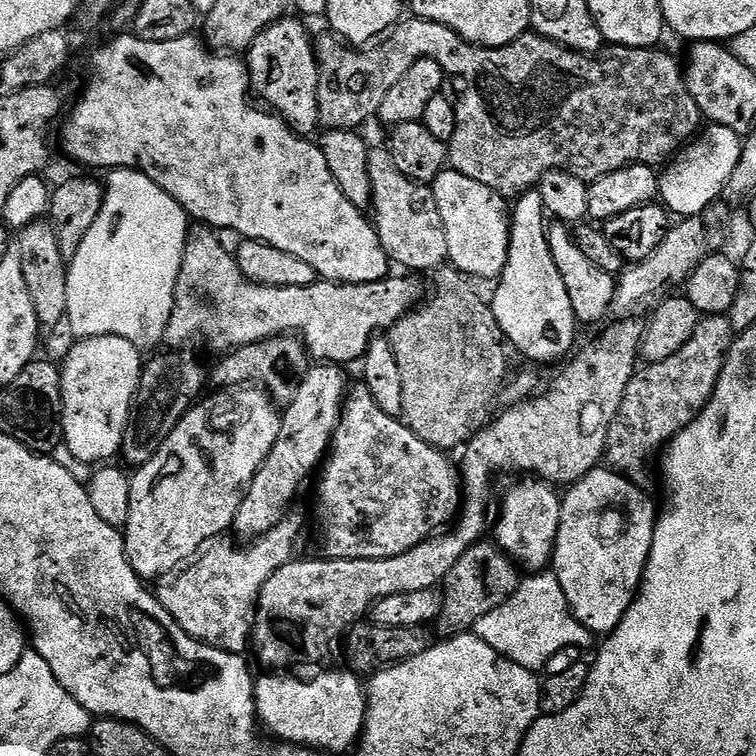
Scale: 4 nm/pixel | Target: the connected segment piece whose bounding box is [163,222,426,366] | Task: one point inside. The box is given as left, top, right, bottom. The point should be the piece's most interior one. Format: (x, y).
(215, 303)

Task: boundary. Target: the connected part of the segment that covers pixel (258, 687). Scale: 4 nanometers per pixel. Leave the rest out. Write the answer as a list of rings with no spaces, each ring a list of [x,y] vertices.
[[[324,672],[313,680],[295,680],[292,674],[264,674],[255,681],[256,715],[269,737],[301,748],[314,748],[317,753],[348,752],[357,747],[364,734],[368,693],[357,673]]]

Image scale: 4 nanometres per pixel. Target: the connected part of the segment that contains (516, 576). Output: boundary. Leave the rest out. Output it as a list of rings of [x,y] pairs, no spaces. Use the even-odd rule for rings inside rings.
[[[481,542],[472,545],[470,550],[466,550],[466,554],[462,554],[462,558],[458,558],[458,562],[454,562],[454,570],[450,570],[450,574],[442,582],[444,605],[434,621],[437,637],[447,638],[472,632],[480,618],[502,606],[515,594],[521,579],[521,569],[495,543]]]

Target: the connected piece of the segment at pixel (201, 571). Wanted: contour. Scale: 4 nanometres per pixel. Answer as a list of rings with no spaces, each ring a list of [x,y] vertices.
[[[285,515],[274,530],[253,539],[248,549],[220,544],[224,542],[205,547],[179,575],[172,578],[177,580],[161,583],[158,591],[160,605],[168,611],[170,618],[174,618],[176,625],[190,638],[209,644],[211,648],[235,654],[247,653],[252,624],[256,620],[256,603],[262,586],[266,586],[266,578],[297,555],[296,543],[304,532],[304,520],[292,515]]]

